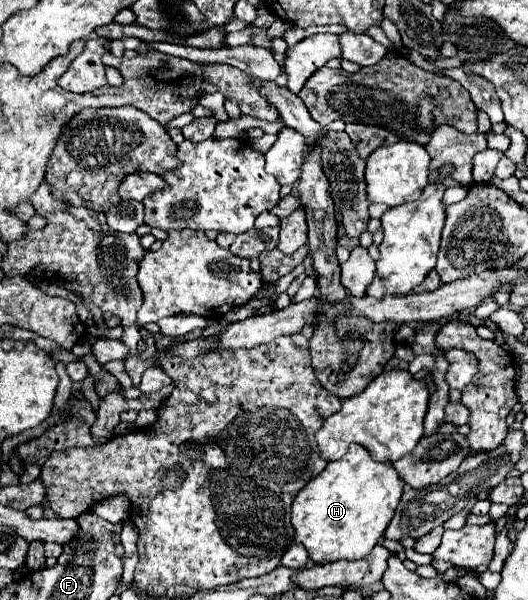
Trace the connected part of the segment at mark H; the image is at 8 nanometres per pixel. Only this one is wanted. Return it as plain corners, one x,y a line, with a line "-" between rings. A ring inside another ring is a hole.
351,444
341,460
329,462
327,468
295,496
291,510
295,542
303,544
317,564
367,556
391,522
403,486
403,480
399,480
389,460
371,460
371,454
363,446

